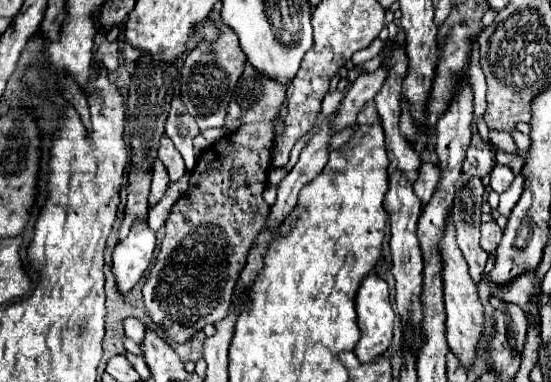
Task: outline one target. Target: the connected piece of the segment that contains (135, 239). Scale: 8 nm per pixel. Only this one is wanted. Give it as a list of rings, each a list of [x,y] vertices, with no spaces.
[[[136,220],[130,234],[116,244],[114,248],[114,276],[118,290],[130,292],[140,276],[150,266],[152,254],[156,248],[156,232],[150,230],[148,220]]]

